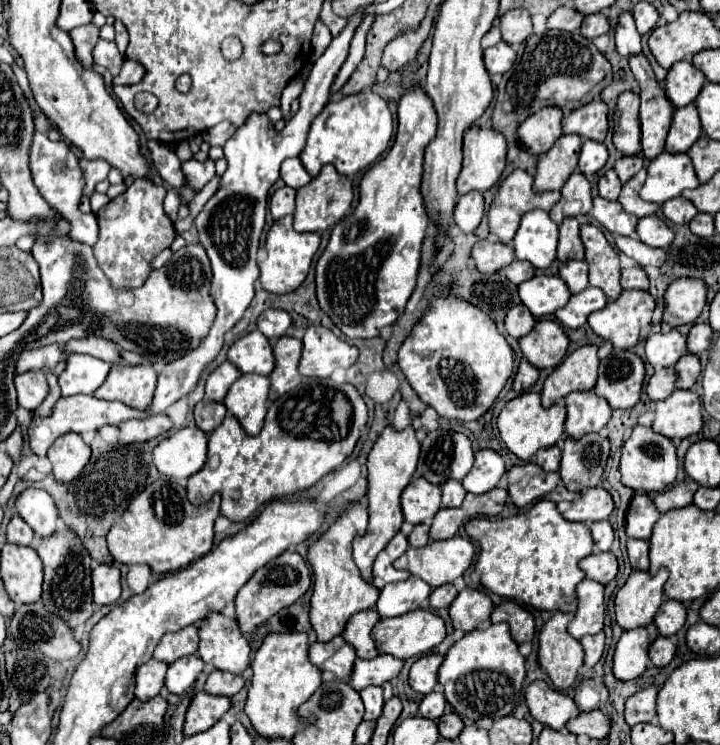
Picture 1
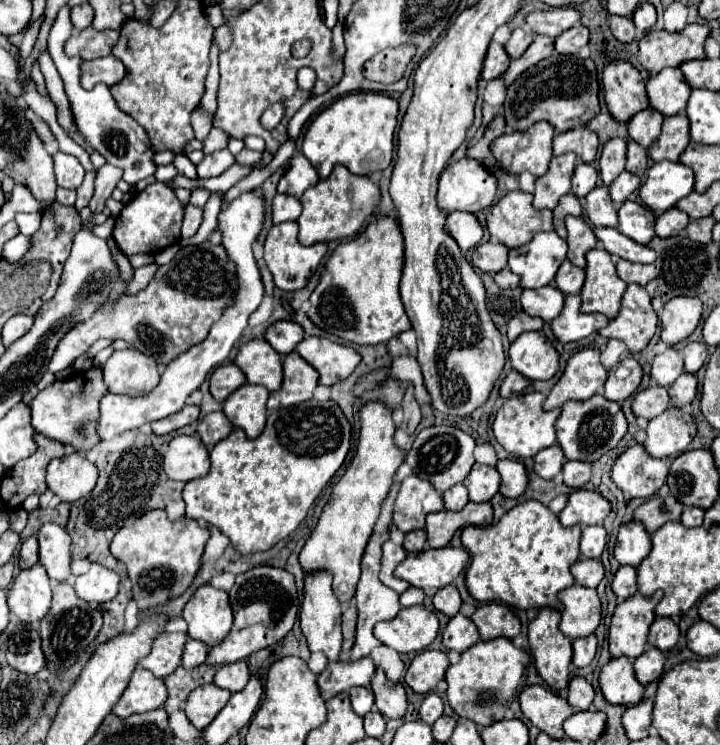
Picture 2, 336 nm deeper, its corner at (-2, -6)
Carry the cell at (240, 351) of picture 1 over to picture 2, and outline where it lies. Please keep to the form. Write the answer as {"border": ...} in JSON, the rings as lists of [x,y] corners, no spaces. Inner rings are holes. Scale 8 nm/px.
{"border":[[[251,340],[239,348],[235,364],[247,376],[247,382],[265,386],[269,392],[281,388],[283,364],[281,356],[271,348],[267,340]]]}

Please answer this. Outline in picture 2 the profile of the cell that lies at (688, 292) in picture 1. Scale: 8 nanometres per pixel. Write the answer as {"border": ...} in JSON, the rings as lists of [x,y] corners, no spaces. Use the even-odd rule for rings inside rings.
{"border":[[[675,298],[663,306],[661,314],[661,340],[667,346],[675,346],[693,334],[701,320],[703,304],[695,298]]]}

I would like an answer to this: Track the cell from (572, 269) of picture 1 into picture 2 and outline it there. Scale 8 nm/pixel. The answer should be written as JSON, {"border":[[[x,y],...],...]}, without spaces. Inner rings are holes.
{"border":[[[565,260],[559,266],[559,272],[555,276],[555,282],[557,282],[557,288],[563,294],[579,294],[581,288],[583,288],[583,282],[585,282],[585,270],[583,268],[577,268],[569,260]]]}

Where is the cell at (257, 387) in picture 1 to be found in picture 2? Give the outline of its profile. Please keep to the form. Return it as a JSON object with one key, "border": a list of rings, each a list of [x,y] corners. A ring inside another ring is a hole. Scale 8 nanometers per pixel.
{"border":[[[243,384],[237,388],[225,402],[223,414],[235,428],[245,430],[247,438],[257,438],[265,428],[265,402],[269,398],[269,390],[255,384]]]}

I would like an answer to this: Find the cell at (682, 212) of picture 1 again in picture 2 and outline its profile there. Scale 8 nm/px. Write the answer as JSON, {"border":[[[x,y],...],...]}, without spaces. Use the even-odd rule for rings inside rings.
{"border":[[[671,208],[671,210],[667,210],[667,212],[657,216],[655,234],[659,238],[677,236],[683,228],[687,228],[687,222],[689,222],[689,216],[685,212],[681,212],[679,208]]]}

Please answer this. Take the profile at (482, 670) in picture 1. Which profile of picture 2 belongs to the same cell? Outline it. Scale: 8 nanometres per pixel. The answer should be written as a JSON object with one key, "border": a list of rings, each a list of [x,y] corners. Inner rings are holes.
{"border":[[[495,638],[491,642],[477,642],[467,652],[461,654],[457,664],[451,664],[447,670],[447,700],[451,708],[479,726],[489,726],[503,718],[507,702],[515,696],[517,688],[525,680],[529,666],[529,656],[525,650],[513,646],[507,638]]]}

